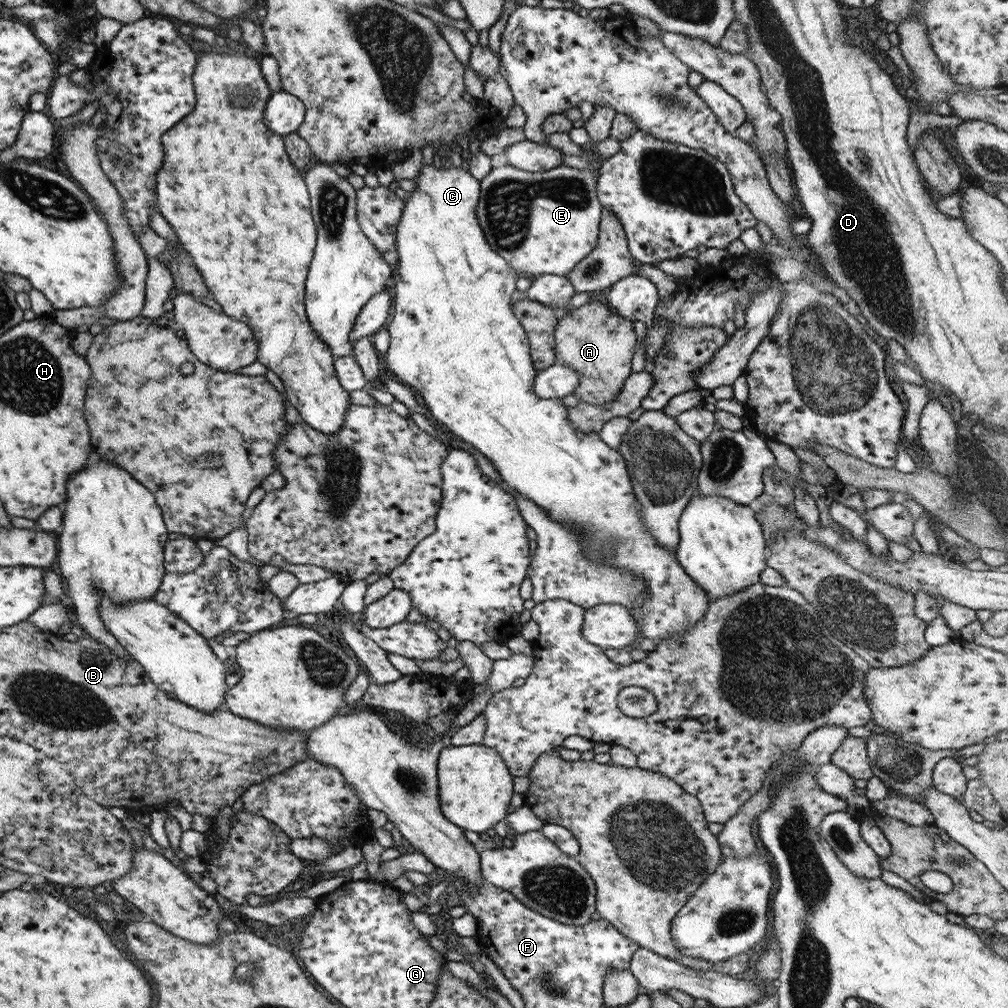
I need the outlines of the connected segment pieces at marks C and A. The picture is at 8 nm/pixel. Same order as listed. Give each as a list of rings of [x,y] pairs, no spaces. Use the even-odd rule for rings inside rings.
[[[433,161],[432,164],[422,164],[421,170],[419,170],[419,176],[414,180],[415,191],[408,194],[404,199],[403,210],[399,219],[399,224],[395,228],[395,250],[396,250],[396,267],[395,274],[397,274],[397,280],[394,284],[394,302],[393,302],[393,318],[387,325],[387,332],[389,335],[388,349],[381,355],[382,361],[385,362],[387,370],[393,373],[395,380],[409,386],[415,394],[419,397],[421,404],[425,408],[425,411],[430,415],[430,418],[438,423],[442,429],[452,434],[457,440],[472,446],[477,452],[480,452],[486,459],[494,466],[494,471],[499,475],[499,478],[505,483],[506,488],[512,488],[516,494],[524,496],[527,500],[534,502],[539,508],[542,508],[551,520],[556,522],[562,522],[562,524],[570,524],[574,528],[578,528],[580,532],[584,532],[588,536],[588,541],[584,546],[586,552],[592,552],[594,548],[598,548],[600,544],[608,544],[608,542],[614,542],[614,547],[610,552],[610,555],[604,560],[606,564],[610,566],[620,566],[624,570],[629,570],[631,575],[643,579],[643,585],[645,585],[645,593],[649,596],[645,596],[643,604],[637,608],[639,612],[635,612],[635,618],[637,622],[644,627],[638,627],[638,631],[641,632],[643,637],[653,641],[654,643],[663,643],[665,639],[677,639],[681,638],[681,634],[678,632],[687,633],[687,630],[703,619],[705,611],[707,611],[707,605],[710,600],[707,600],[707,594],[691,580],[683,568],[679,566],[679,563],[675,560],[674,554],[670,553],[666,548],[656,543],[655,537],[651,536],[651,533],[645,528],[642,521],[642,516],[638,511],[638,504],[636,496],[633,494],[632,484],[627,474],[626,464],[623,457],[619,454],[617,449],[607,446],[605,442],[599,438],[599,433],[593,431],[582,434],[581,431],[576,431],[568,421],[567,411],[568,407],[564,406],[557,397],[542,399],[533,392],[533,383],[537,371],[533,368],[531,357],[528,354],[528,340],[517,317],[513,314],[509,304],[509,298],[515,290],[515,282],[517,282],[517,274],[512,268],[505,262],[505,259],[496,253],[490,244],[483,240],[483,232],[479,228],[479,224],[476,217],[476,208],[479,198],[479,181],[471,176],[469,172],[463,170],[463,168],[449,167],[449,169],[443,169],[442,165]]]
[[[597,301],[583,303],[569,313],[559,314],[554,328],[555,364],[579,374],[574,392],[580,402],[603,405],[612,401],[631,372],[636,336],[633,321],[627,320]]]

